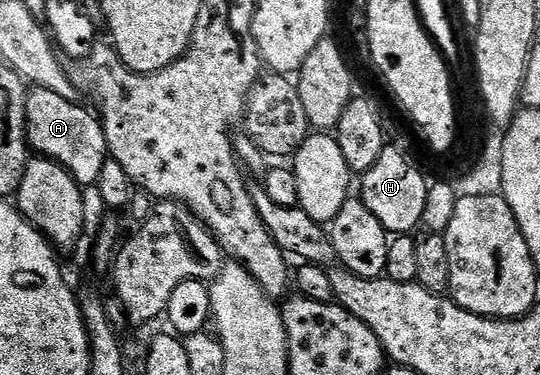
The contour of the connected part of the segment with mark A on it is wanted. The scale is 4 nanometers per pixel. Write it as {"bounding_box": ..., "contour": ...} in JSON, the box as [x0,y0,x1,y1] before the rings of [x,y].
{"bounding_box":[23,87,107,186],"contour":[[[34,87],[26,95],[23,127],[27,144],[34,153],[49,157],[63,165],[83,186],[94,184],[102,177],[101,170],[107,160],[105,132],[100,119],[92,111],[80,108],[77,102],[63,98],[50,89]]]}

